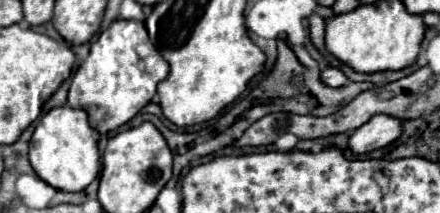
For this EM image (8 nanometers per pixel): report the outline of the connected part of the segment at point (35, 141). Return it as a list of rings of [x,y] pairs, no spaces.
[[[59,106],[49,110],[37,124],[31,144],[29,160],[33,170],[49,186],[65,192],[85,190],[101,171],[100,144],[107,144],[108,137],[89,126],[87,114],[71,106]]]

